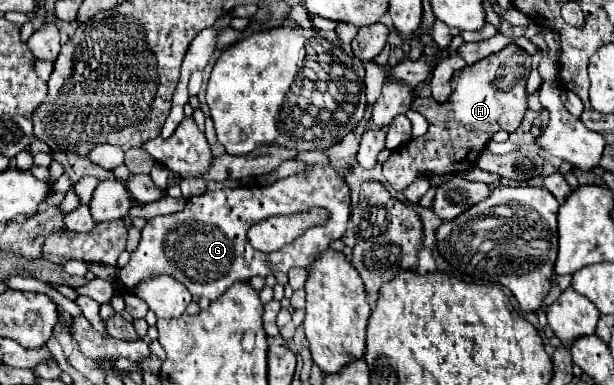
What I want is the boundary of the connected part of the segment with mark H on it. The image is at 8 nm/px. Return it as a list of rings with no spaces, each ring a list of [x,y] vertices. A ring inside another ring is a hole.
[[[507,45],[499,53],[457,71],[453,75],[453,93],[447,103],[437,105],[431,97],[417,97],[411,109],[427,119],[429,129],[423,137],[415,137],[395,149],[383,163],[383,175],[391,187],[403,191],[417,177],[457,175],[475,167],[479,155],[499,129],[513,133],[521,125],[527,111],[525,81],[529,73],[531,55],[517,45]]]

